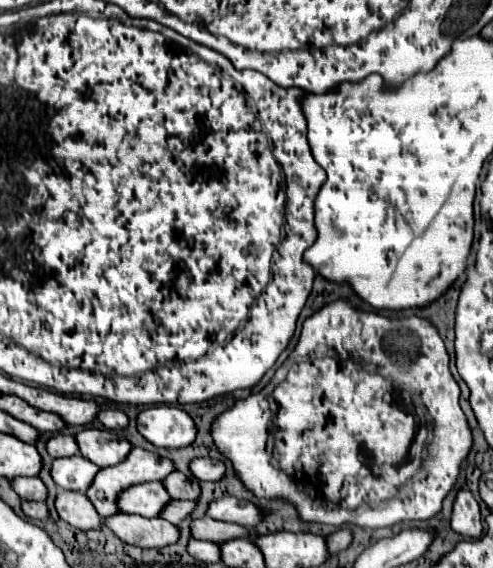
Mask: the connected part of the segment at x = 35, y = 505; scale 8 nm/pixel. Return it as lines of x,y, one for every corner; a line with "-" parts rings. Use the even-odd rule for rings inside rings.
23,501
21,509
31,519
45,519
47,517
47,507
45,507
45,503
39,503
39,501

